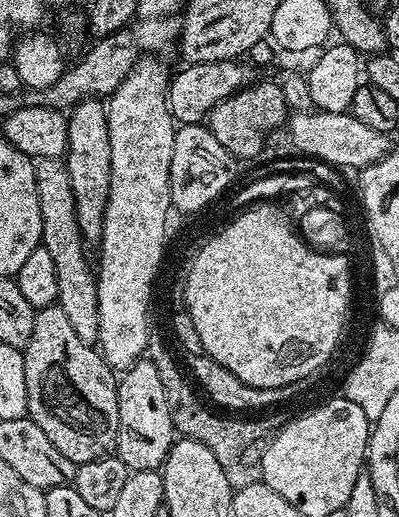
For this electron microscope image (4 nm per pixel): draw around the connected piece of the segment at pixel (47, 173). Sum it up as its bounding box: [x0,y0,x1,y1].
[33,158,99,344]

